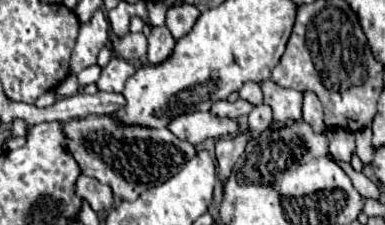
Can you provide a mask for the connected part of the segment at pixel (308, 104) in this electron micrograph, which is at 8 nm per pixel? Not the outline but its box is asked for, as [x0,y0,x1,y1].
[303,92,325,134]

